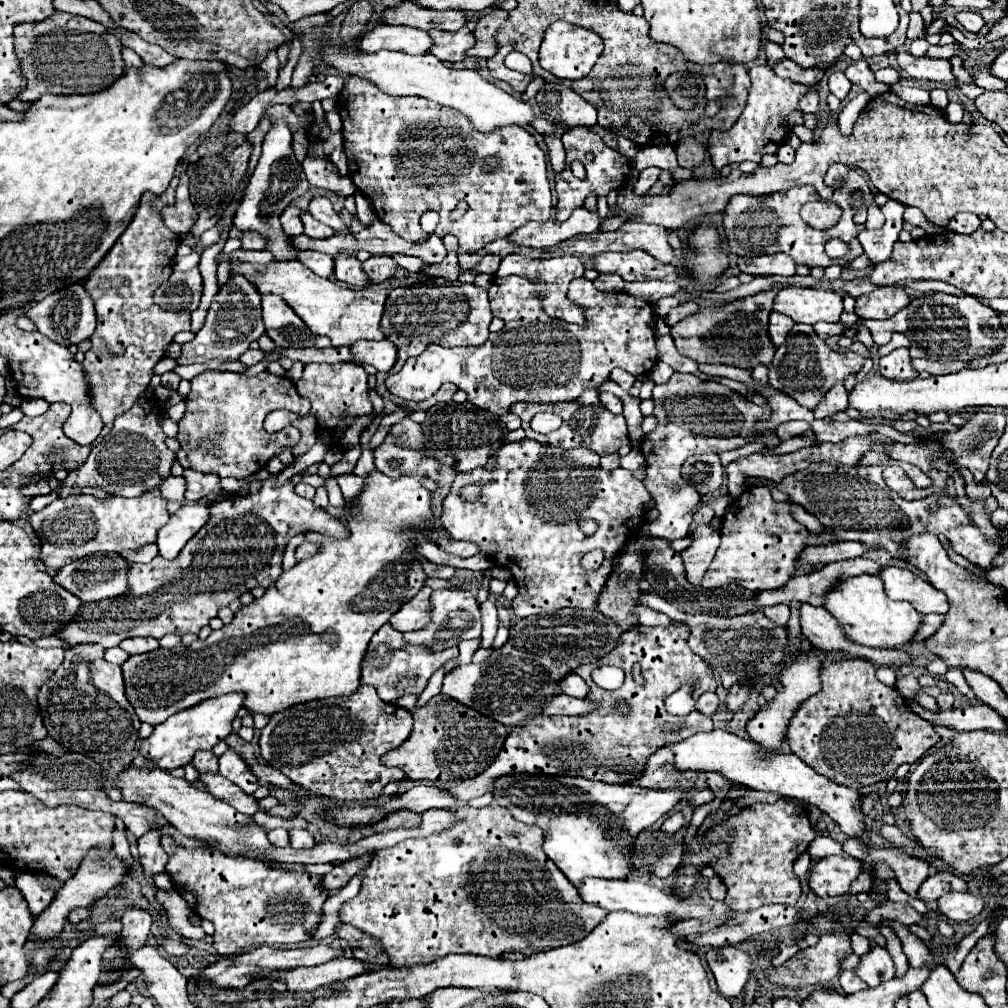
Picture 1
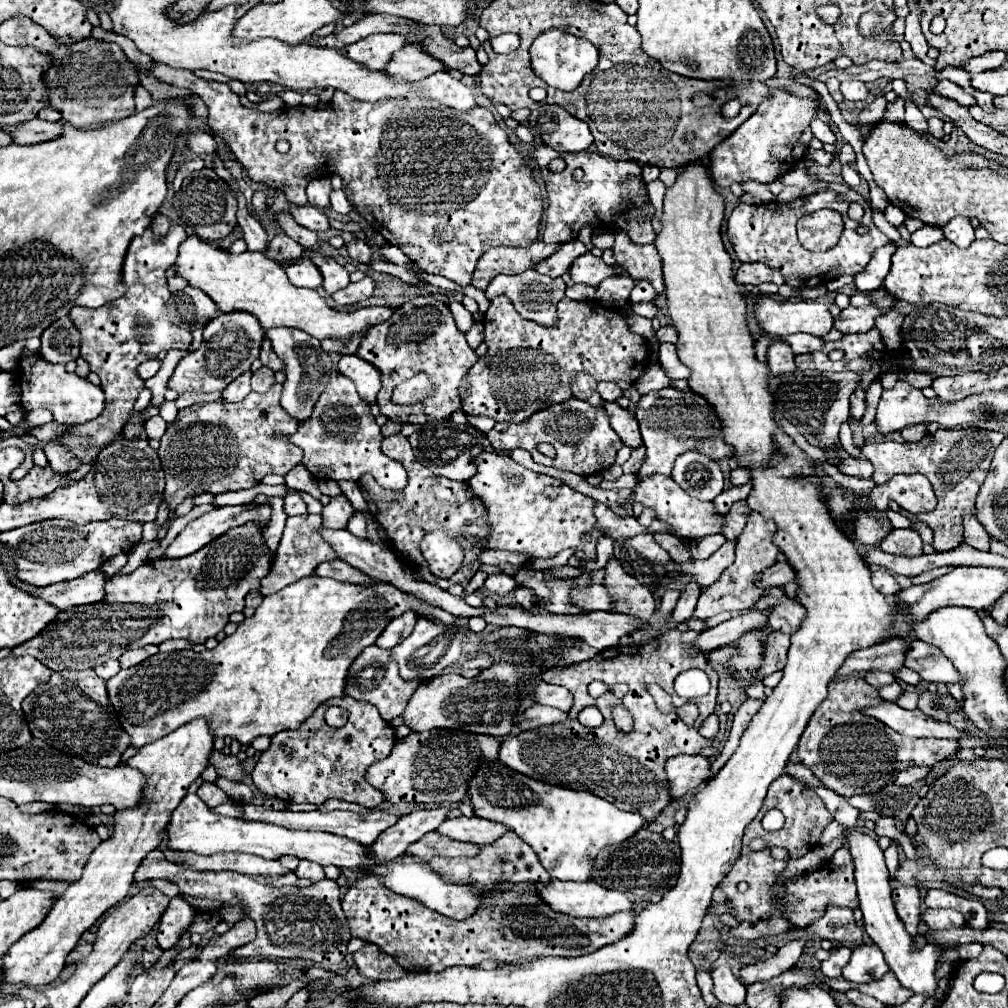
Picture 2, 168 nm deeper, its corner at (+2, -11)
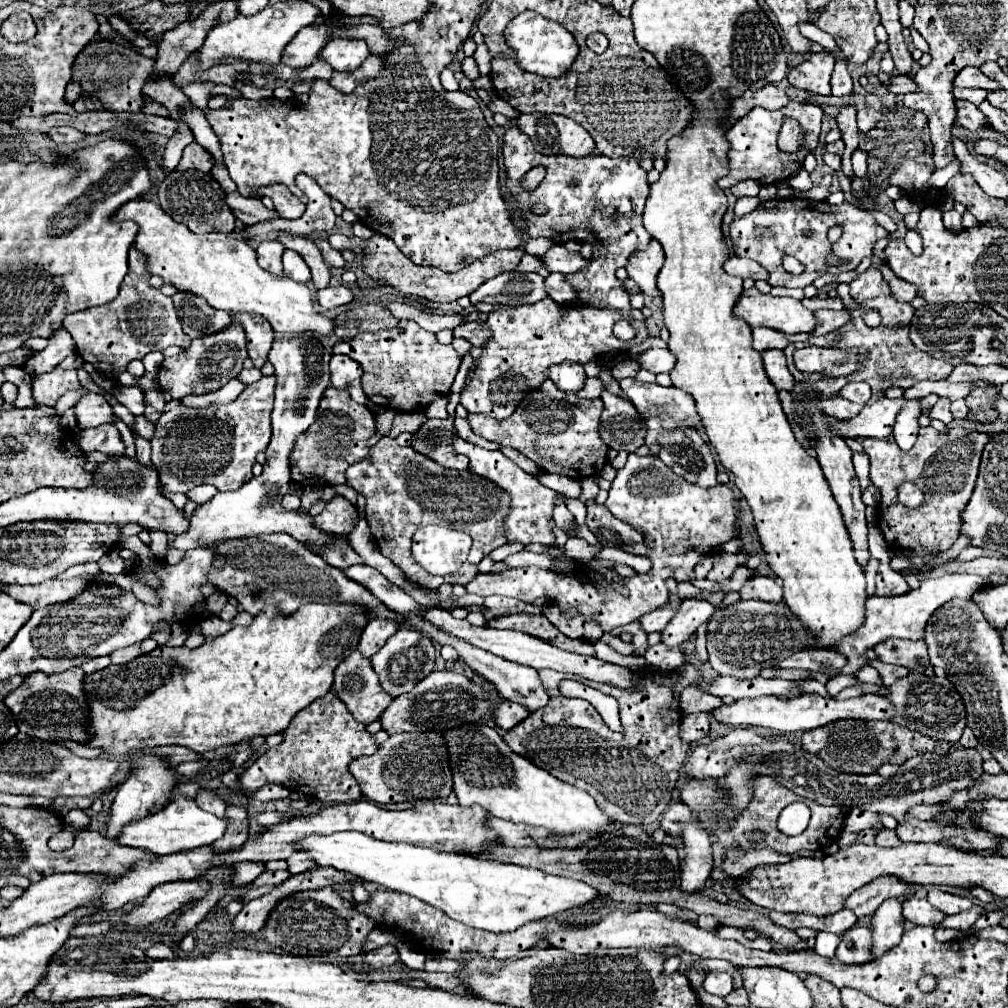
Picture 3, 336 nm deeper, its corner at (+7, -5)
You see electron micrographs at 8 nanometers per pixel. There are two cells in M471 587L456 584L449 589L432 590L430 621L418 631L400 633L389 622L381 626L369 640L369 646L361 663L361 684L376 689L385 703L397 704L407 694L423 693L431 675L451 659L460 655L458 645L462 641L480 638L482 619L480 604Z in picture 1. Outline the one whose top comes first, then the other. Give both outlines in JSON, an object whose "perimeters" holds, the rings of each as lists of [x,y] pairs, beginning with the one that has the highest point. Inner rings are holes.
{"perimeters":[[[[456,584],[449,589],[432,590],[430,598],[430,621],[418,631],[403,633],[403,640],[409,645],[419,645],[436,653],[449,647],[456,647],[462,641],[480,638],[482,634],[482,619],[480,604],[477,602],[475,591],[469,591],[471,587]]],[[[389,622],[381,626],[369,640],[369,646],[361,663],[361,684],[376,689],[385,703],[397,704],[397,700],[407,694],[419,696],[423,693],[431,675],[451,659],[460,655],[458,646],[444,651],[430,653],[419,645],[409,645],[403,640],[403,633],[393,629]]]]}

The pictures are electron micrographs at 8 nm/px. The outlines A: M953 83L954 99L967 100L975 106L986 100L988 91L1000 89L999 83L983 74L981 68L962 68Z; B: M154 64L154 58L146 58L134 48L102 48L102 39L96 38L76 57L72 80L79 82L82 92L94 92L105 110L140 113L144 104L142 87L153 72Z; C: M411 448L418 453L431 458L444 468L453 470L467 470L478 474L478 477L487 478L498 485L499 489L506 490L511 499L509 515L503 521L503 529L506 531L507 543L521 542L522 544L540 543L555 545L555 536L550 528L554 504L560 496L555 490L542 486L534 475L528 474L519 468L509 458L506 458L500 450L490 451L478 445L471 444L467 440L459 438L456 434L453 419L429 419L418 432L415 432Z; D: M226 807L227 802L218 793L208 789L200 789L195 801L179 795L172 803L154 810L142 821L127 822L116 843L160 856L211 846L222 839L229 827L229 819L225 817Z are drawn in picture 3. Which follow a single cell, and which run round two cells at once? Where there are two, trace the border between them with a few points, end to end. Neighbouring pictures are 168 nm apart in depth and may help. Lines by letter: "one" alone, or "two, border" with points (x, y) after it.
A: two, border (954, 87), (974, 87), (987, 91)
B: one
C: two, border (456, 434), (450, 441), (452, 448), (467, 457), (469, 468)
D: two, border (195, 801), (202, 809), (210, 811), (218, 817), (225, 817)

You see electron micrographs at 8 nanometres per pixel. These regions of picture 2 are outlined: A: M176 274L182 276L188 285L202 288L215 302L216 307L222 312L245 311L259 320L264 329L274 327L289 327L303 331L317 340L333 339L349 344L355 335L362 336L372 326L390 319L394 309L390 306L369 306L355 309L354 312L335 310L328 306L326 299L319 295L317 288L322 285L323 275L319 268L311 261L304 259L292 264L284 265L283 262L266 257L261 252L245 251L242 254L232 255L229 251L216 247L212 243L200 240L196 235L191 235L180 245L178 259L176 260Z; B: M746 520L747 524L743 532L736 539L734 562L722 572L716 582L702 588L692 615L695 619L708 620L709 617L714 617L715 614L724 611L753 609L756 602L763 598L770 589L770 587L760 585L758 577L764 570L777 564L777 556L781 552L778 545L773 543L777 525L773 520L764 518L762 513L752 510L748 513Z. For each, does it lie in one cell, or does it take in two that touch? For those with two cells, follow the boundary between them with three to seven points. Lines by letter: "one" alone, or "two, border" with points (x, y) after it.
A: two, border (286, 265), (286, 276), (293, 284), (316, 289)
B: one

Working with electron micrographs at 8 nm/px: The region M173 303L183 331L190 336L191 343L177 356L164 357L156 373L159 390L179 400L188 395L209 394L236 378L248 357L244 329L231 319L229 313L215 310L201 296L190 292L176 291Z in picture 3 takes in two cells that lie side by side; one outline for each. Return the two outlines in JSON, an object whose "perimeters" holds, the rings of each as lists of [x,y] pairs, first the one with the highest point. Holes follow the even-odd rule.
{"perimeters":[[[[176,291],[171,298],[182,329],[190,339],[217,334],[231,326],[229,313],[215,310],[201,296]]],[[[236,321],[217,334],[191,339],[190,346],[177,356],[164,357],[162,366],[156,373],[159,390],[179,400],[188,395],[209,394],[236,378],[242,371],[243,362],[248,357],[244,329]]]]}

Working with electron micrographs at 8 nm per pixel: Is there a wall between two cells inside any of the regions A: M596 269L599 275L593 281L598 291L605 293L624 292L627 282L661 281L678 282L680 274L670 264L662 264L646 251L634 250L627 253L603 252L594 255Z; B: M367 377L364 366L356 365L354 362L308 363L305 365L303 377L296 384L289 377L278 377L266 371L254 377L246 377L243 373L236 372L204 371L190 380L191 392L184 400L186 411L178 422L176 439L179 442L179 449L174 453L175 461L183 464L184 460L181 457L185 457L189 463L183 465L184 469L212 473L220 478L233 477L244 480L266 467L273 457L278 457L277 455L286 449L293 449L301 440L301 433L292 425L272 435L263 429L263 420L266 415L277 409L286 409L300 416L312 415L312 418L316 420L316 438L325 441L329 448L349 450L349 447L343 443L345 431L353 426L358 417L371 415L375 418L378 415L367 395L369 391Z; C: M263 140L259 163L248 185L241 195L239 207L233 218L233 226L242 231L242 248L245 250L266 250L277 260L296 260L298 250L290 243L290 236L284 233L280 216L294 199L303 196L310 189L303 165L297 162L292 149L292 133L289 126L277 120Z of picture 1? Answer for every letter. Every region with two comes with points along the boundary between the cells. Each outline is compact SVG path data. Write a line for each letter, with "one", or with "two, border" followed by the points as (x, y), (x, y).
A: two, border (599, 274), (616, 273), (625, 281)
B: two, border (296, 384), (296, 390), (309, 401), (310, 409), (308, 414)
C: two, border (243, 232), (258, 232), (267, 241), (266, 249)

